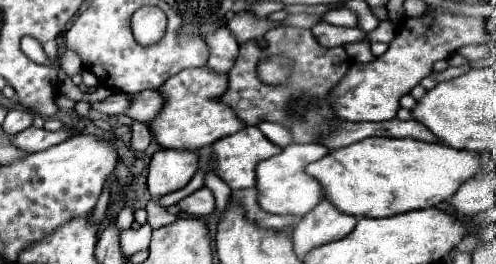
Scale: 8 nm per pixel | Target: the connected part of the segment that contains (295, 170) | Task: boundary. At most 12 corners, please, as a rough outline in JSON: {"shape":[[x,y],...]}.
{"shape":[[291,144],[257,166],[259,206],[305,216],[325,196],[305,166],[321,144]]}

